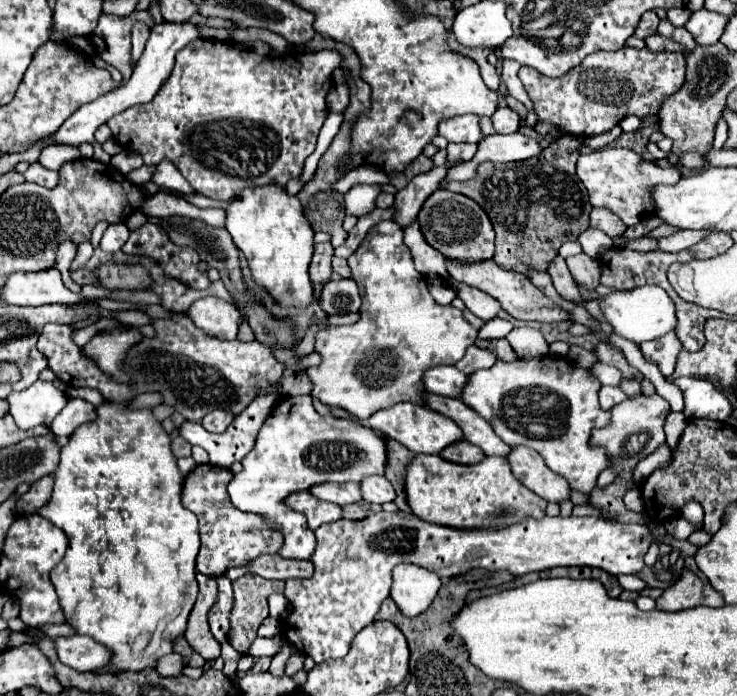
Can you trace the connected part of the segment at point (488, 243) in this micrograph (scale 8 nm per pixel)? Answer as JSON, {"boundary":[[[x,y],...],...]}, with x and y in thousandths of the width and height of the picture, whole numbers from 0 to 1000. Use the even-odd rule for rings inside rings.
{"boundary":[[[601,270],[590,273],[571,296],[566,307],[566,319],[579,351],[596,359],[609,374],[642,379],[669,371],[669,359],[672,359],[669,325],[661,307],[655,305],[655,299],[628,279],[617,279]]]}

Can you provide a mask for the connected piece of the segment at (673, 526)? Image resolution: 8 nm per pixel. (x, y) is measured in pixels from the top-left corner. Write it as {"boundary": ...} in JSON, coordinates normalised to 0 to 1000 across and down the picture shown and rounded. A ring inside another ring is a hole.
{"boundary":[[[921,741],[921,747],[910,747],[905,750],[905,764],[921,776],[932,776],[943,761],[951,761],[948,753],[940,753],[935,747],[929,747],[927,741]]]}

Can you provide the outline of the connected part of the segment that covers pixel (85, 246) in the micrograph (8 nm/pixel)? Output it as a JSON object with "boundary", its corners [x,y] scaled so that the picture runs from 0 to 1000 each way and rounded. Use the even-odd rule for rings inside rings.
{"boundary":[[[110,348],[110,351],[107,351],[107,359],[104,359],[104,371],[102,371],[96,388],[110,385],[110,382],[123,371],[123,365],[126,365],[126,353],[123,353],[123,348]]]}

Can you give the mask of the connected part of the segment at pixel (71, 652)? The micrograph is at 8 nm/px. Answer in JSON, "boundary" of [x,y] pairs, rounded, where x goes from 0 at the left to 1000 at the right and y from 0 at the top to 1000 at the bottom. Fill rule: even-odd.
{"boundary":[[[102,911],[94,917],[75,917],[75,928],[80,948],[104,966],[129,966],[145,960],[151,951],[151,934],[123,914]]]}

